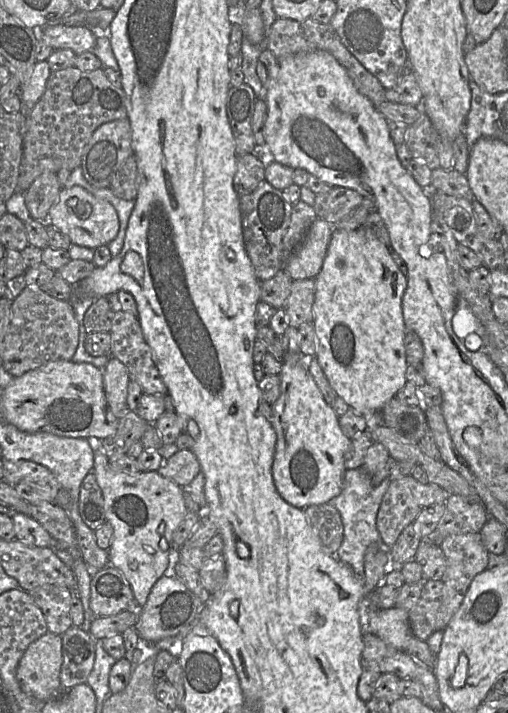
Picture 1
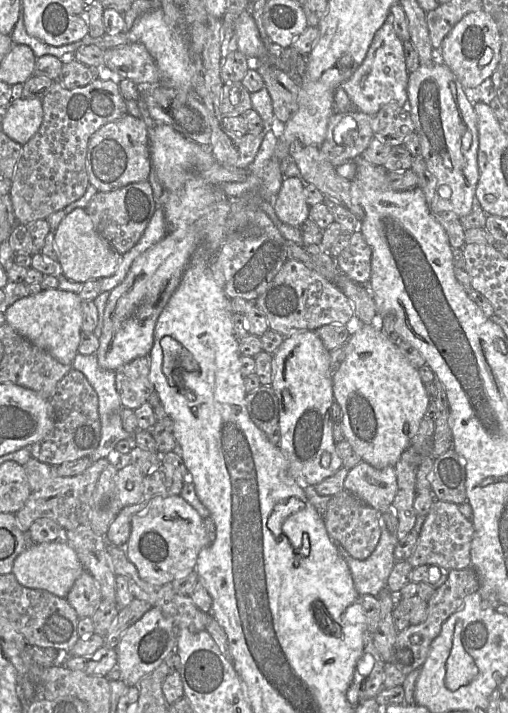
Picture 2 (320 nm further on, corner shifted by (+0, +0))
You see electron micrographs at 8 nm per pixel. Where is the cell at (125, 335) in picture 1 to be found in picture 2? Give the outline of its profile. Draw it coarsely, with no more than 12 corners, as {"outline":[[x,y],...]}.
{"outline":[[150,356],[138,357],[116,371],[122,406],[146,403],[154,385]]}

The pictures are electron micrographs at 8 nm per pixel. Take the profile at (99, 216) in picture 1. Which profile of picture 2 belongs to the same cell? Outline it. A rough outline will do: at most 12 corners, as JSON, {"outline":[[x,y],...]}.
{"outline":[[84,208],[54,234],[66,278],[110,277],[122,255],[99,235]]}

